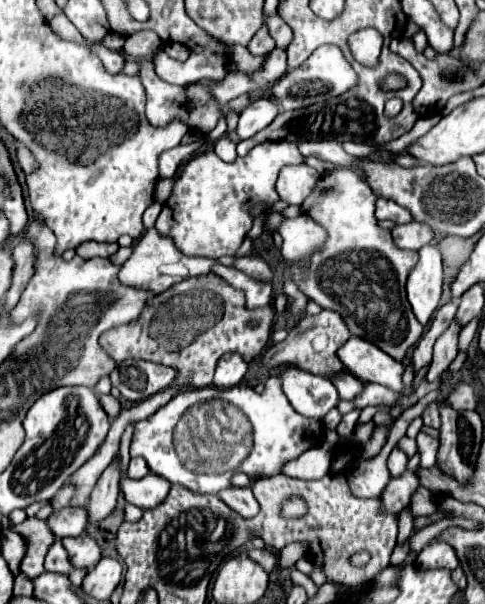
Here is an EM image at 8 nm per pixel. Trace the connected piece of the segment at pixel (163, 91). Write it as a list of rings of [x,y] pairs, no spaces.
[[[142,60],[142,62],[138,62],[138,66],[140,66],[138,78],[142,80],[142,86],[148,94],[146,116],[148,116],[150,124],[156,128],[164,128],[166,124],[170,124],[170,120],[182,120],[182,124],[188,124],[190,130],[200,132],[200,134],[208,134],[216,128],[220,118],[228,118],[230,112],[236,112],[240,116],[244,112],[244,108],[250,104],[250,94],[242,94],[242,96],[230,100],[226,106],[220,106],[214,92],[212,92],[218,82],[200,80],[196,84],[190,84],[190,86],[172,86],[156,76],[152,60]]]

